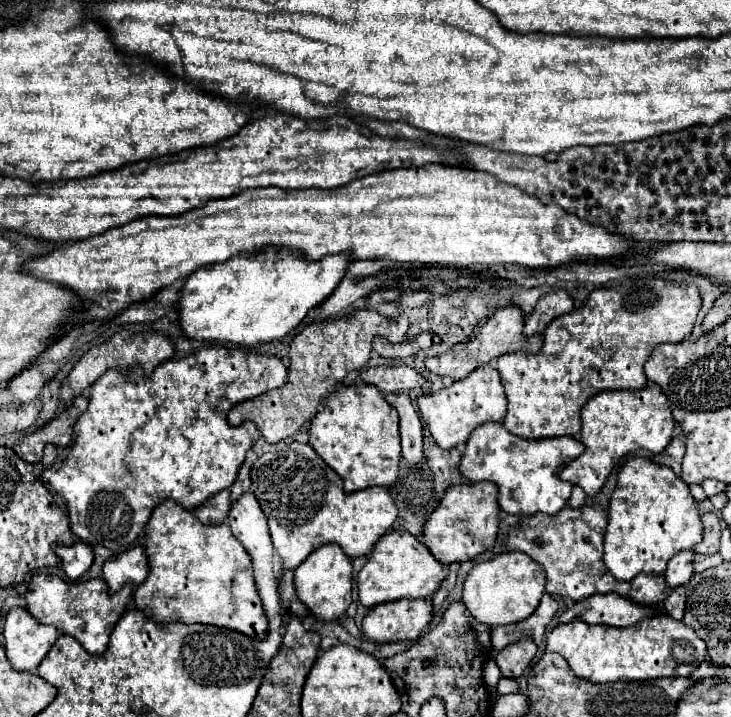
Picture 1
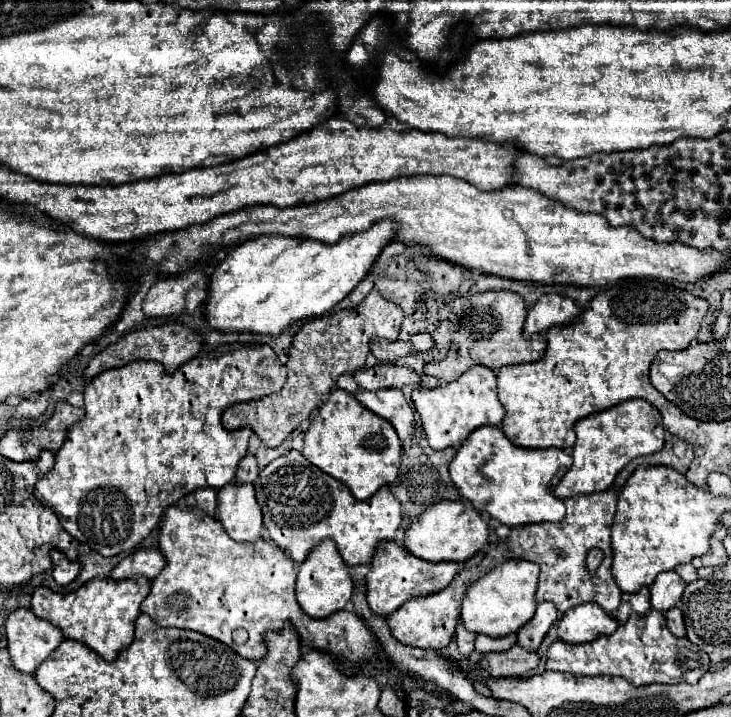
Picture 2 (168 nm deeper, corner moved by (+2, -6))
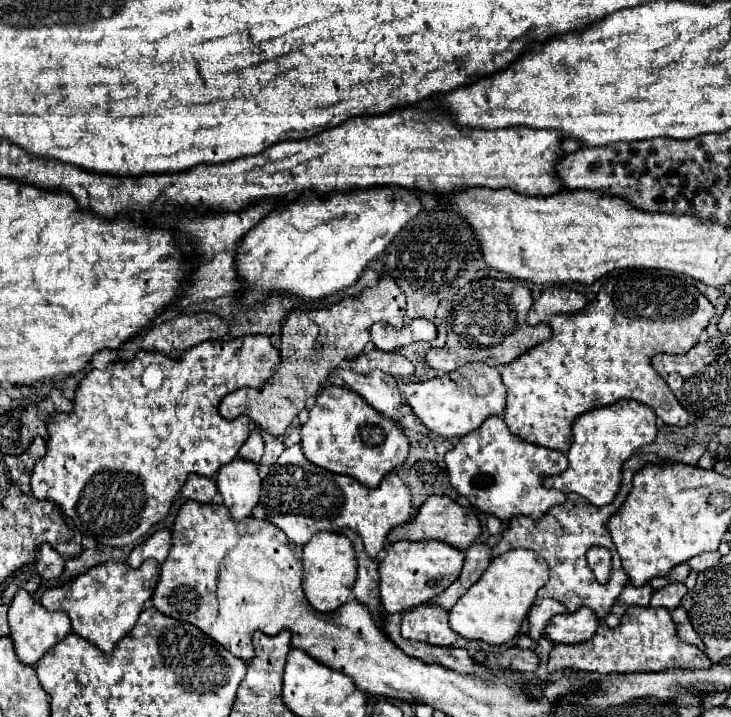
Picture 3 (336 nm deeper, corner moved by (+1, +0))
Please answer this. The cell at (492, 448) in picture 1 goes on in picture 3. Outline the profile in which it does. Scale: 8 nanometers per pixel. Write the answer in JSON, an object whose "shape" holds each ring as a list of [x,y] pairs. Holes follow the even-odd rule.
{"shape":[[[489,416],[477,430],[459,438],[459,444],[445,454],[445,466],[451,486],[475,508],[499,520],[515,516],[539,520],[549,508],[563,504],[567,498],[563,492],[543,486],[543,478],[565,472],[565,454],[521,440],[509,432],[501,416]]]}

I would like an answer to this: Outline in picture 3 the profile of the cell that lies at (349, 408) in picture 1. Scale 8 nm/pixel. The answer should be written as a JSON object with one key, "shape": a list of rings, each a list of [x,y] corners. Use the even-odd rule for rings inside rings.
{"shape":[[[327,386],[309,410],[309,420],[301,426],[301,448],[315,466],[351,476],[367,488],[377,488],[385,474],[407,460],[409,440],[397,422],[379,414],[353,390]]]}

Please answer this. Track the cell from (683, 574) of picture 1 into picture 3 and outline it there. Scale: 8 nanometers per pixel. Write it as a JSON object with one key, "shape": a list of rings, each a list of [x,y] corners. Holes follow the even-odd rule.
{"shape":[[[681,582],[669,584],[669,586],[665,586],[665,588],[661,588],[661,590],[657,590],[657,592],[653,594],[651,606],[653,606],[653,608],[663,606],[663,608],[667,608],[667,610],[673,610],[673,608],[677,608],[677,606],[681,604],[681,598],[683,598],[685,594],[687,594],[685,584],[681,584]]]}

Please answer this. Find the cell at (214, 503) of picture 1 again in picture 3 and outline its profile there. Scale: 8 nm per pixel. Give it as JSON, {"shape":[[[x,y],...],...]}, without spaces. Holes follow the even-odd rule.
{"shape":[[[191,474],[185,482],[185,486],[181,488],[181,494],[189,500],[195,500],[195,502],[201,502],[201,504],[209,504],[215,494],[217,494],[217,486],[211,478],[205,478],[205,476],[197,476],[197,474]]]}

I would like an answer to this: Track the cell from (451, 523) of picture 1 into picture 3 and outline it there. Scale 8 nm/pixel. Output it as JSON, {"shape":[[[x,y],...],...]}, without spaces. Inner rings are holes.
{"shape":[[[429,496],[427,502],[419,508],[417,518],[413,518],[411,522],[405,522],[403,526],[397,526],[389,534],[387,542],[393,544],[401,538],[407,538],[407,540],[441,540],[441,542],[447,542],[447,544],[459,548],[459,550],[467,550],[479,534],[481,534],[481,526],[479,526],[479,520],[471,508],[459,506],[449,496]]]}

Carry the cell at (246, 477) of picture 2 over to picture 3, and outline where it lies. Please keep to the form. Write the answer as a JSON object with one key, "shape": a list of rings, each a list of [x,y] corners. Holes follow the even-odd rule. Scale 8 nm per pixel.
{"shape":[[[253,430],[249,434],[249,438],[245,440],[245,446],[239,450],[241,458],[247,458],[251,462],[259,462],[263,456],[263,436],[259,434],[259,430]]]}

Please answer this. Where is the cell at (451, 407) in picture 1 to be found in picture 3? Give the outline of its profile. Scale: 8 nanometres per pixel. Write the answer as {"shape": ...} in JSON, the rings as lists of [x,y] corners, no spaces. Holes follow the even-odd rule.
{"shape":[[[483,362],[461,366],[455,372],[447,372],[441,378],[425,382],[407,382],[403,388],[407,404],[413,408],[417,418],[435,434],[443,438],[461,438],[471,430],[479,428],[489,416],[503,416],[507,388],[497,368]]]}

